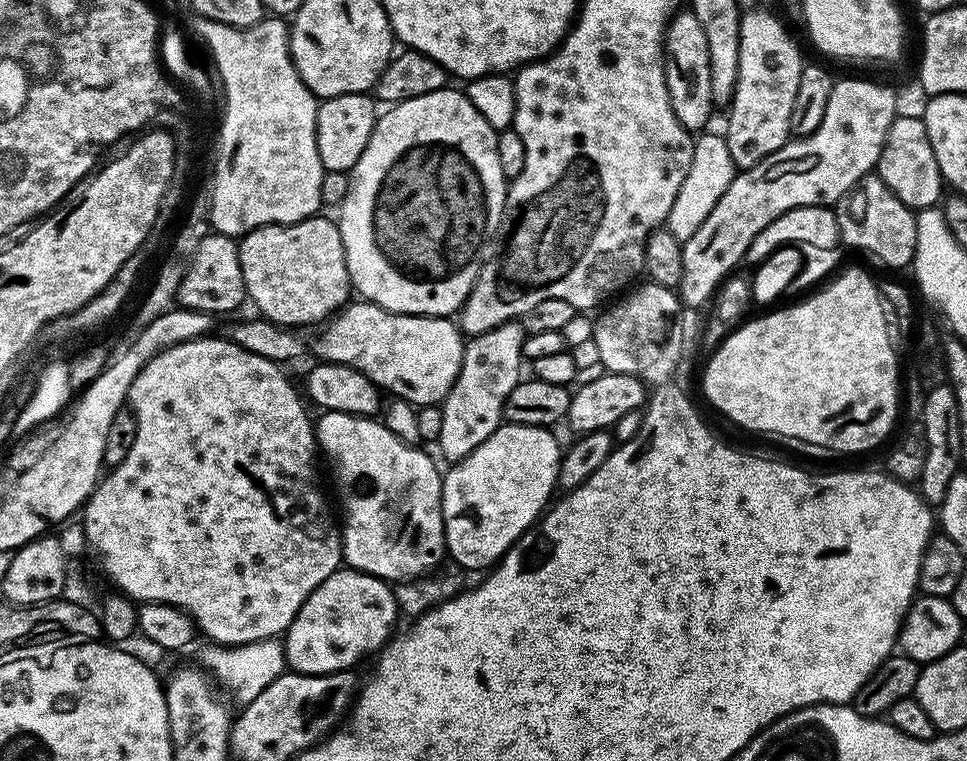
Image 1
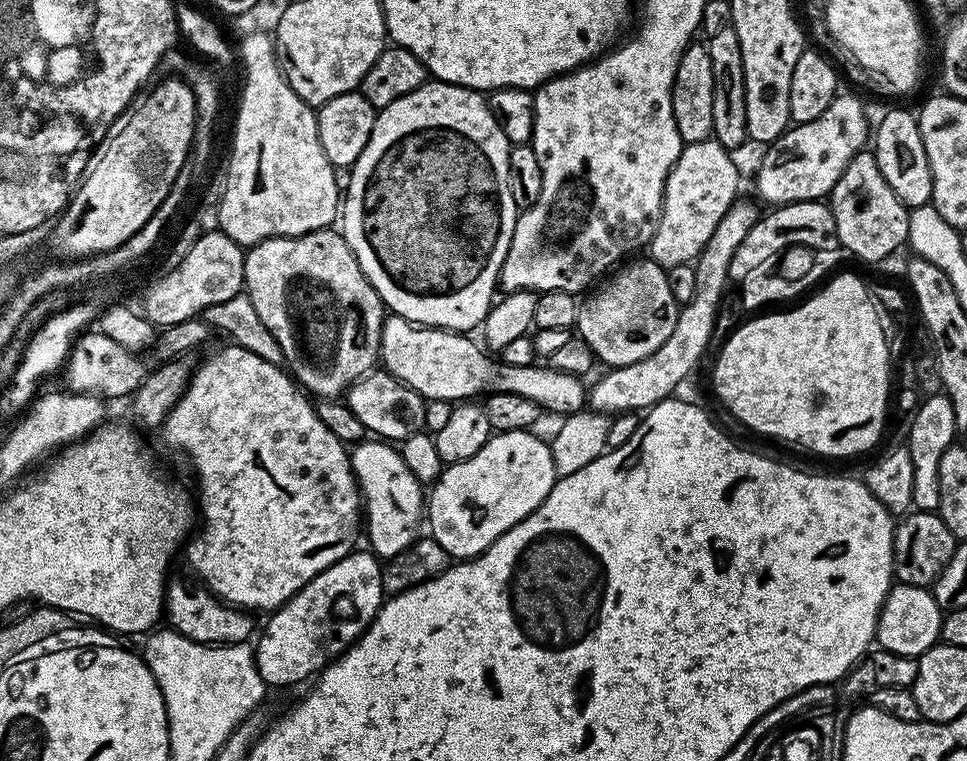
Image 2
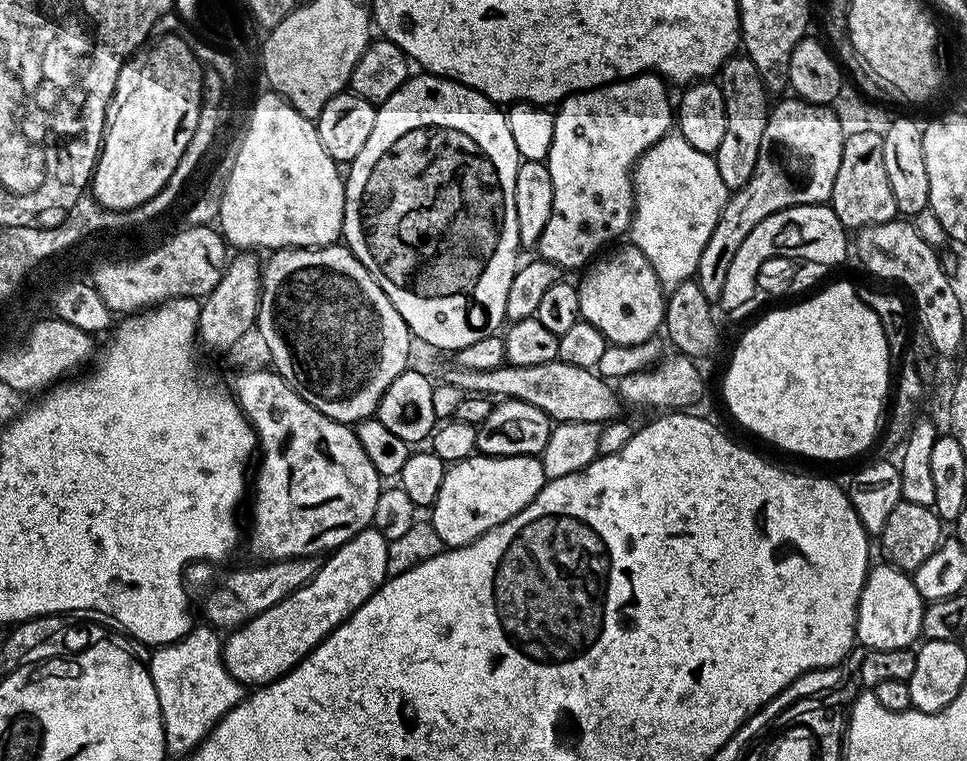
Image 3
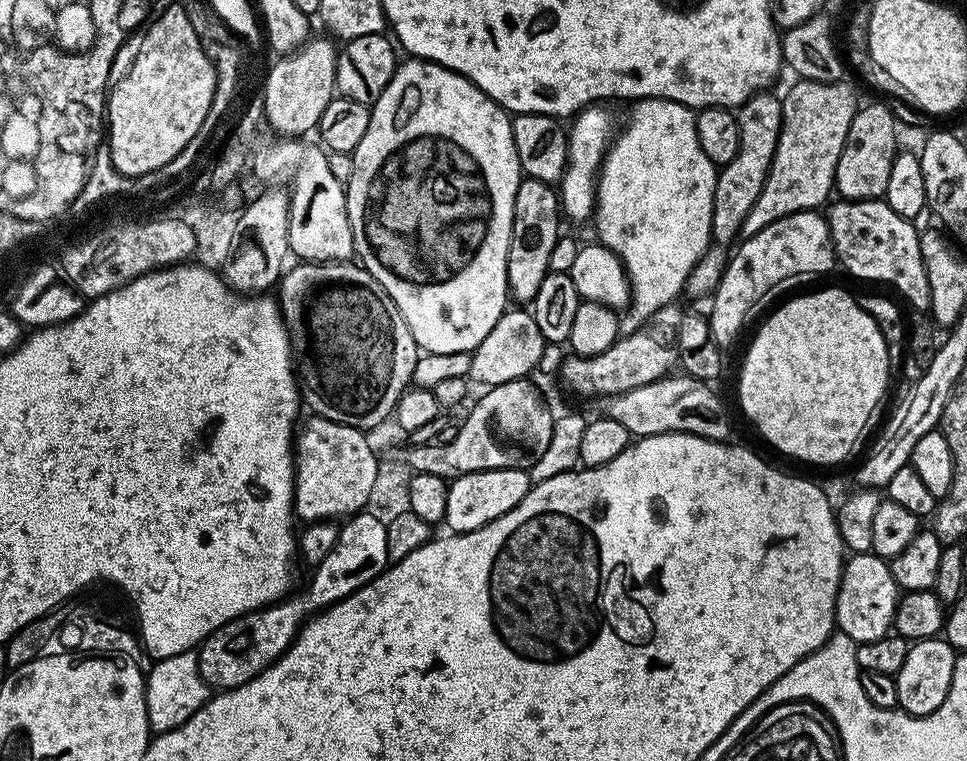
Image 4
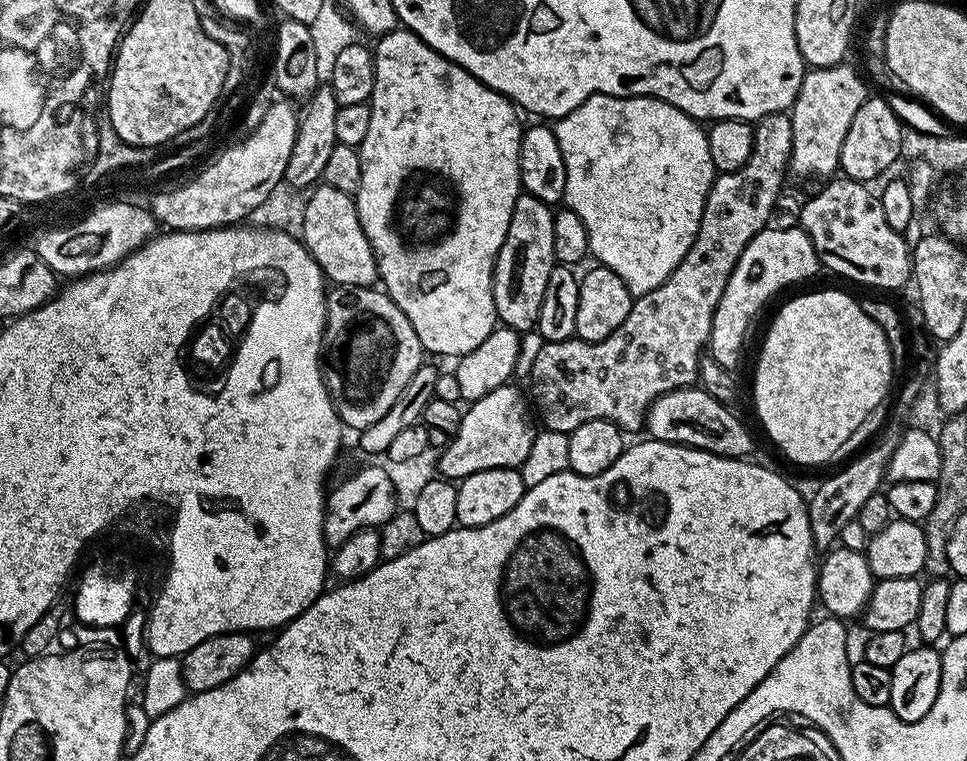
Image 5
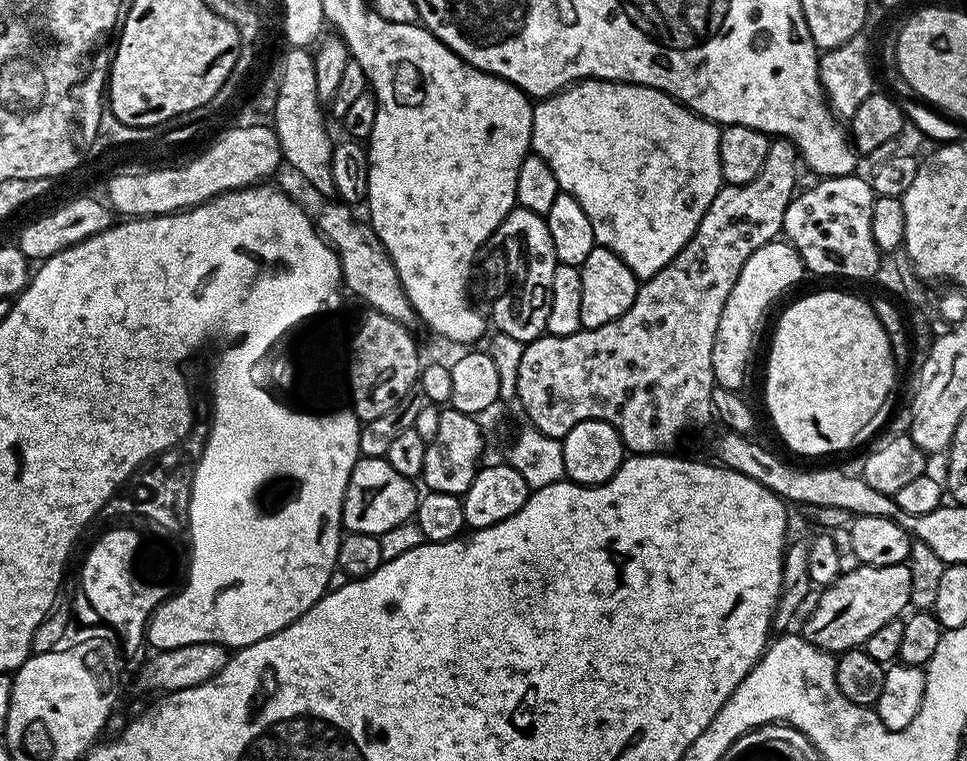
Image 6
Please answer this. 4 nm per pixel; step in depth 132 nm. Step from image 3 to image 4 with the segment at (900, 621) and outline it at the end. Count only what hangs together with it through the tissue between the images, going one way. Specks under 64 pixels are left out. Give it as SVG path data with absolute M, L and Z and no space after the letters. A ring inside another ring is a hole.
M858 552L849 555L844 562L842 578L836 595L836 628L855 644L874 642L893 631L896 604L902 590L894 582L892 565L875 552Z

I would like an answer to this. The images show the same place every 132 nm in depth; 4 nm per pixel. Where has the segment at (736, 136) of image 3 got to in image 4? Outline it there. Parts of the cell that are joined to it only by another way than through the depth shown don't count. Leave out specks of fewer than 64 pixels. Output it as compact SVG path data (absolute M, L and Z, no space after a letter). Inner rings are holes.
M772 90L756 92L745 104L740 105L736 112L736 121L740 127L740 149L738 154L734 154L732 162L723 165L717 171L716 185L714 186L714 210L712 211L712 238L714 242L709 244L706 251L702 254L702 258L694 266L694 270L690 270L686 285L687 295L708 298L716 291L716 288L720 285L724 267L728 265L730 259L730 248L727 248L727 244L732 239L737 239L740 236L740 227L742 222L746 222L746 214L750 214L750 209L754 206L754 202L758 202L758 194L762 194L762 186L770 174L774 150L778 146L778 138L782 130L782 110L784 106L781 97L779 95L775 96L774 93L775 91Z

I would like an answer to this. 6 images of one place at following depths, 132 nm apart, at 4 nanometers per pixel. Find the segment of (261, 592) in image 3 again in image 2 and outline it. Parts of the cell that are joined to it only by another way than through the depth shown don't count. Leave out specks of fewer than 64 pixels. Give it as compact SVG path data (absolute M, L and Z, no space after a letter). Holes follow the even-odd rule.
M172 578L167 581L164 589L163 615L170 627L178 634L182 634L199 644L218 644L221 646L243 644L251 641L254 636L251 620L253 617L247 611L225 603L208 588L196 582L191 584L188 580Z

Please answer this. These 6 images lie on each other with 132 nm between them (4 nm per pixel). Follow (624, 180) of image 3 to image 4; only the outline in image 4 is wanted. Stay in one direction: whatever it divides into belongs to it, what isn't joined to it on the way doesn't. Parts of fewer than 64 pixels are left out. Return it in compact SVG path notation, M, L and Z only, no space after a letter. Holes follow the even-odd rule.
M589 106L582 109L571 121L572 128L570 124L567 129L568 165L558 185L560 206L567 219L569 216L572 220L584 220L593 215L596 206L596 178L604 162L604 154L614 139L612 116L604 108L607 107Z

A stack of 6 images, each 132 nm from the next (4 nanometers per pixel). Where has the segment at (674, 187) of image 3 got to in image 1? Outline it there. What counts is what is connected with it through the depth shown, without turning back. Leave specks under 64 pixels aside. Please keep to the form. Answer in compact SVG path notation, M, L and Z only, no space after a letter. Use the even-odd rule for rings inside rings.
M700 134L695 137L694 158L690 162L690 170L686 173L686 182L682 182L682 190L678 190L678 198L674 198L674 206L670 206L670 214L666 221L666 231L674 234L674 238L678 238L682 242L691 238L694 230L698 230L698 226L702 226L702 222L706 222L706 214L710 214L710 210L714 210L714 206L718 206L718 198L722 198L722 194L726 194L726 186L730 186L733 176L738 171L736 165L732 163L728 143L725 142L723 135L704 135L708 134Z

